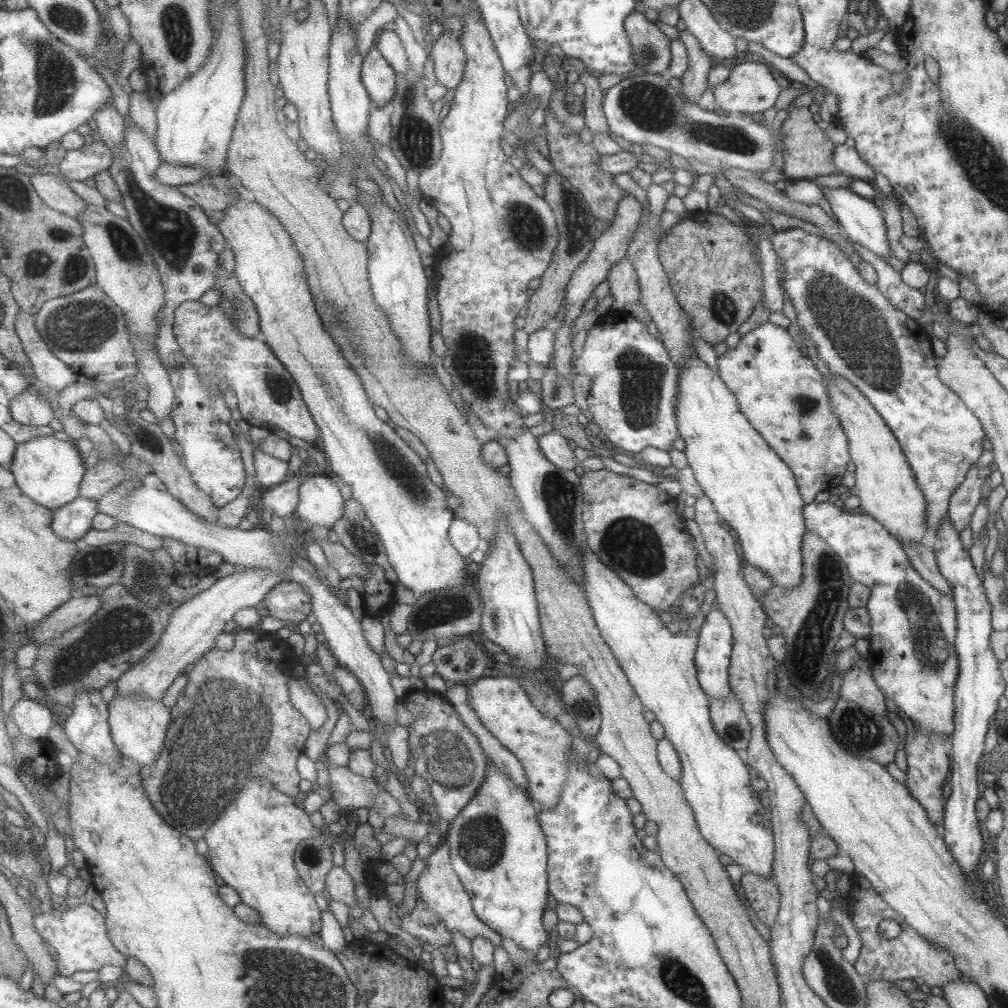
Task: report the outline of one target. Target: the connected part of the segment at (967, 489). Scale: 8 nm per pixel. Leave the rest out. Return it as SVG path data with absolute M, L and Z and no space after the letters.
M971 465L963 482L951 493L946 512L957 533L970 525L975 505L982 500L981 483L989 473L988 466Z

